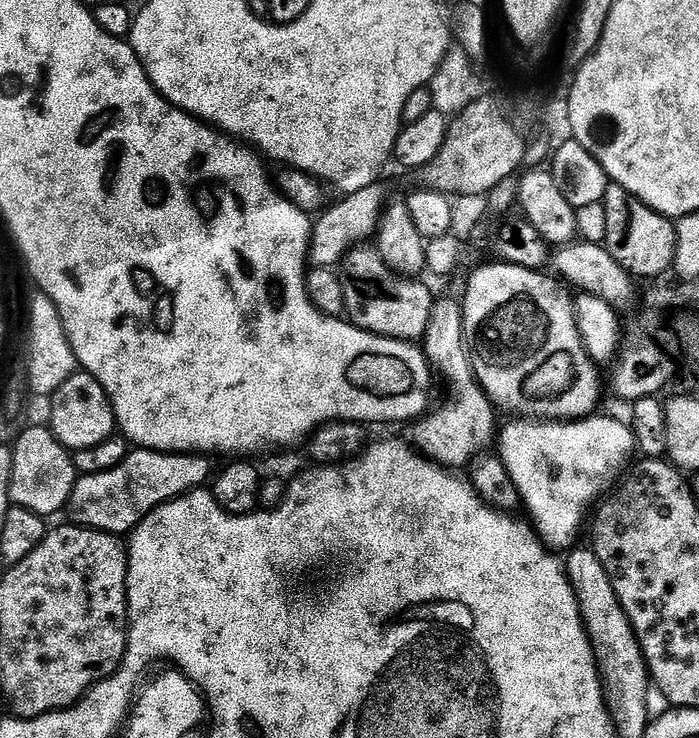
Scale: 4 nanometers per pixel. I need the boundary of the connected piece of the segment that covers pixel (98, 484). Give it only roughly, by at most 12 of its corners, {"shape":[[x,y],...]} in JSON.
{"shape":[[129,451],[80,476],[70,512],[123,537],[154,509],[203,489],[204,454]]}

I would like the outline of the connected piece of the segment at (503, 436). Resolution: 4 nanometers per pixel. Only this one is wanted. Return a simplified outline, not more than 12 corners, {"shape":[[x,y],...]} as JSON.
{"shape":[[514,418],[499,455],[568,550],[637,451],[625,421]]}

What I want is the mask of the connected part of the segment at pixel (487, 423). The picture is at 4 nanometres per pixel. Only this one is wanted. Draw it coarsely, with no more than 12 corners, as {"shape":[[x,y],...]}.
{"shape":[[483,388],[415,421],[437,463],[467,465],[498,432]]}

